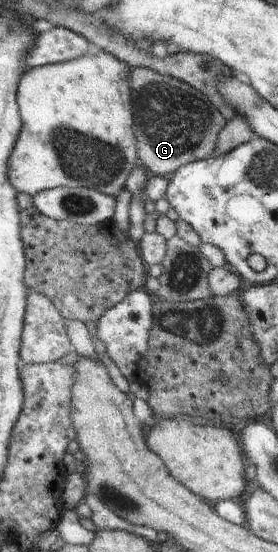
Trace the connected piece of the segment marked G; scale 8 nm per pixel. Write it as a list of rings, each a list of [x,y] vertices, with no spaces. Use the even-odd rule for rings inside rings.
[[[151,68],[131,69],[134,131],[142,165],[156,176],[170,177],[182,165],[204,160],[213,154],[218,135],[225,127],[222,113],[193,86],[160,74]],[[167,107],[175,107],[169,111]]]

